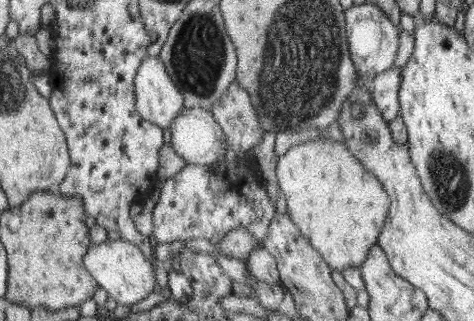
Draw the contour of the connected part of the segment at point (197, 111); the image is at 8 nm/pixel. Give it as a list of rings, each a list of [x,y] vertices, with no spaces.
[[[192,107],[192,109],[182,109],[176,120],[170,127],[171,145],[174,151],[185,159],[188,165],[210,166],[216,161],[220,161],[226,151],[228,142],[222,126],[216,122],[211,110],[206,111],[202,107]]]

